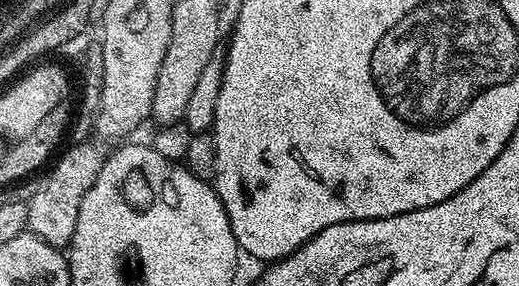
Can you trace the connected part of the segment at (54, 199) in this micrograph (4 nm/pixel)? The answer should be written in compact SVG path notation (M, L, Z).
M75 145L72 149L65 149L62 150L63 158L46 170L47 178L32 191L27 201L28 230L56 247L70 246L77 227L77 211L81 211L81 199L85 199L85 191L97 183L97 175L105 160L104 150L95 145Z

